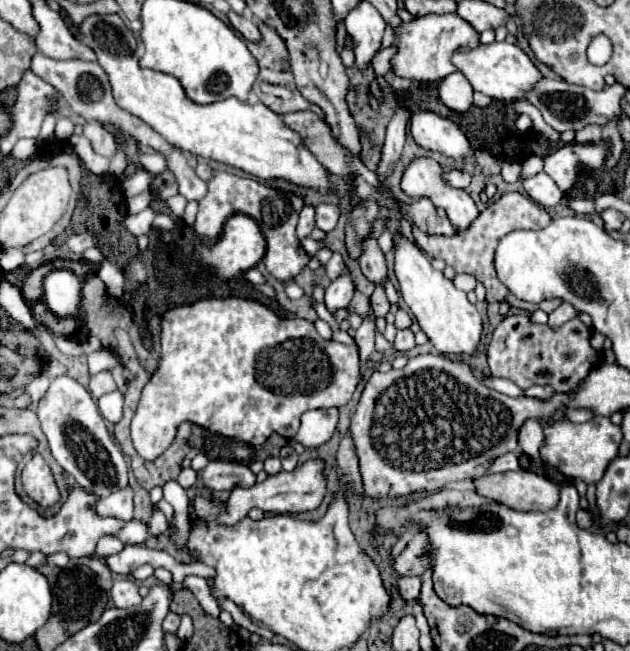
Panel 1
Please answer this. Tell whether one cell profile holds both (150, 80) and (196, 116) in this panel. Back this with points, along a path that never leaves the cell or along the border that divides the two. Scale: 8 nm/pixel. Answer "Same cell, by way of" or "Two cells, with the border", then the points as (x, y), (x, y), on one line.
Same cell, by way of (171, 104)

